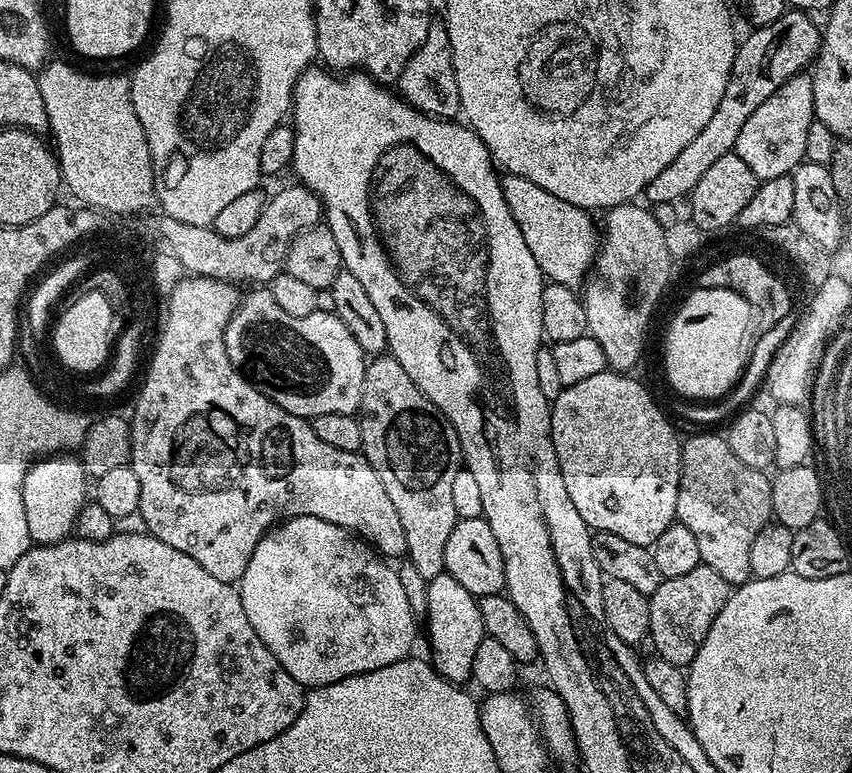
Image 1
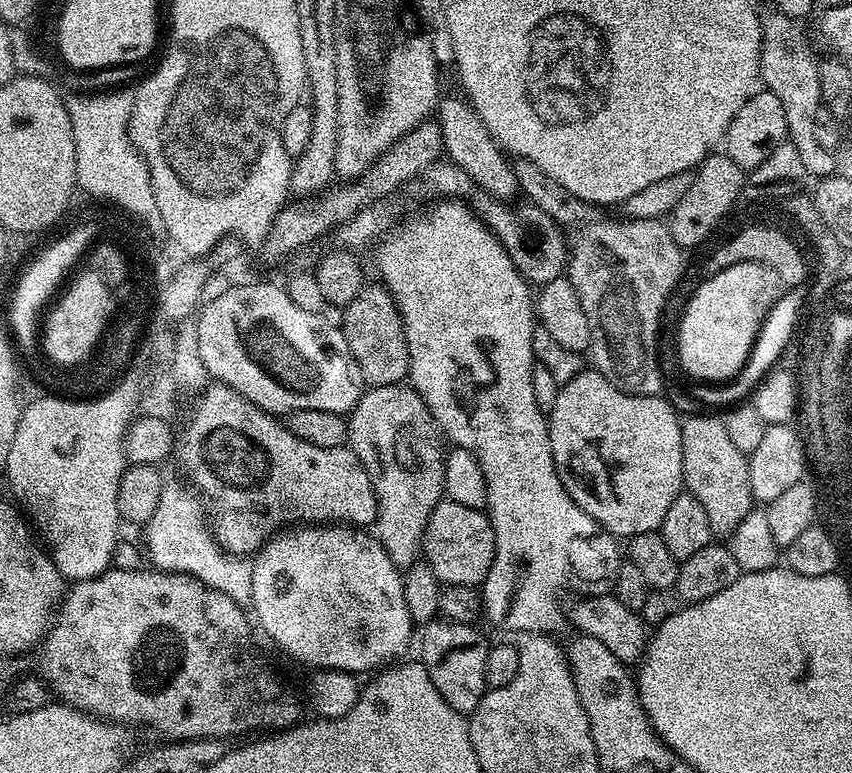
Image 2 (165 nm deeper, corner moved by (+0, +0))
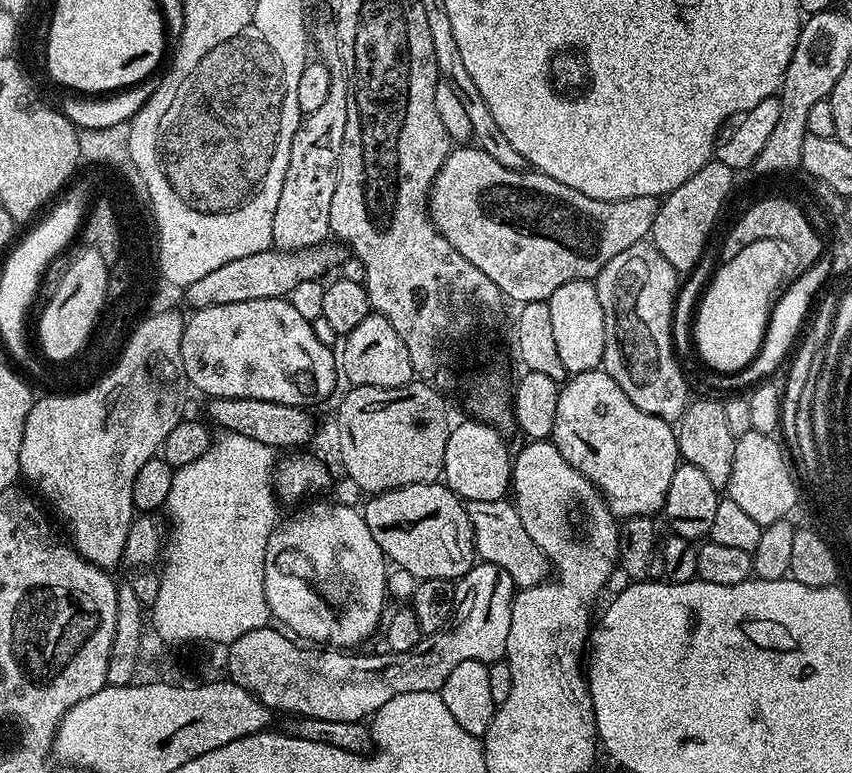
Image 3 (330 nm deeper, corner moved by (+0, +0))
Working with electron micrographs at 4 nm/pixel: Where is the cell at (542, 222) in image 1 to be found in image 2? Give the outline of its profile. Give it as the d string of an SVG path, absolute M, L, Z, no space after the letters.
M457 95L458 97L446 96L439 101L434 112L434 123L442 130L444 156L451 163L457 164L472 179L473 185L481 193L491 196L493 200L511 201L515 197L512 195L517 195L520 192L513 161L497 144L490 134L490 130L486 130L482 118L478 118L478 114L467 99L461 98L459 95Z

